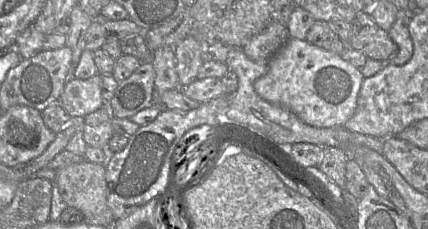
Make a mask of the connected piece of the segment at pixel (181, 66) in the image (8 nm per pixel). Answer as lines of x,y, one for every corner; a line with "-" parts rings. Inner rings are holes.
187,36
174,47
176,72
181,88
185,88
197,79
203,65
203,45
194,37

